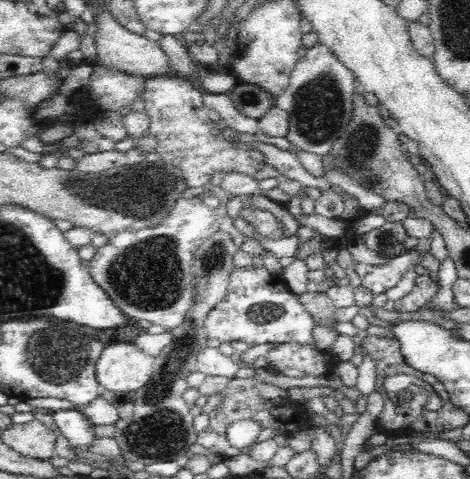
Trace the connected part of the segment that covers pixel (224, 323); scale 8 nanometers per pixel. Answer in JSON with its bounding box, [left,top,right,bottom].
[204,266,317,347]

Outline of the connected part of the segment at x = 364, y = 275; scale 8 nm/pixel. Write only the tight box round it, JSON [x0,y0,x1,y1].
[353,249,423,294]

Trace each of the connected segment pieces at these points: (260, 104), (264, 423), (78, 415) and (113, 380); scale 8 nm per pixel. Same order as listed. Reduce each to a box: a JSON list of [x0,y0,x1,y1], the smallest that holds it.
[[228,83,275,121],[195,377,310,458],[52,408,97,451],[96,342,154,391]]

